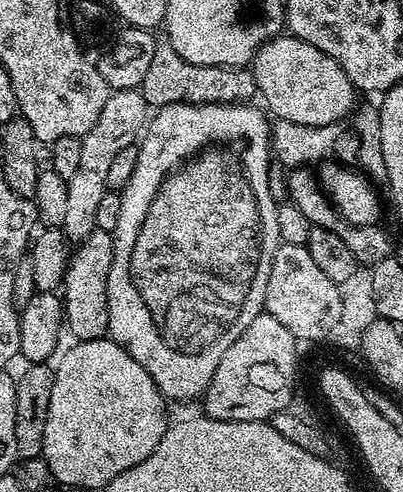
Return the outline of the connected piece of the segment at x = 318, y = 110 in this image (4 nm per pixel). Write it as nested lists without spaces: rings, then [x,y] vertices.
[[[283,33],[274,39],[269,39],[267,43],[263,43],[262,48],[254,55],[252,72],[257,94],[263,99],[261,102],[265,104],[269,114],[275,120],[277,120],[276,118],[283,119],[283,124],[295,123],[305,127],[327,127],[330,123],[342,123],[345,115],[350,110],[350,114],[355,110],[356,92],[352,81],[348,81],[344,69],[340,69],[340,65],[336,61],[332,61],[332,57],[328,57],[328,53],[320,53],[320,49],[316,49],[316,45],[308,45],[308,41],[300,41],[295,35]]]

